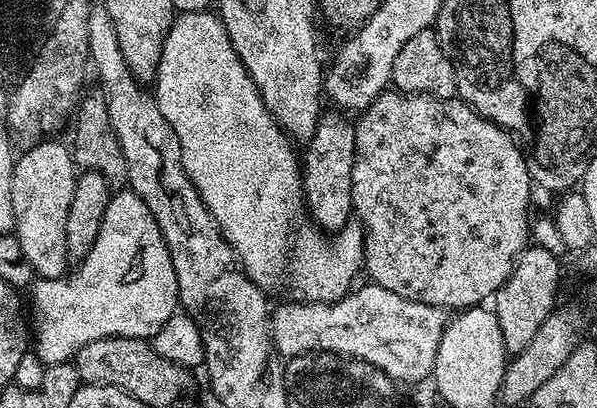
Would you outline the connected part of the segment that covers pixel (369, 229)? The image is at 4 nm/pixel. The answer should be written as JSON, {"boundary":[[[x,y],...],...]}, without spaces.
{"boundary":[[[387,91],[379,95],[359,117],[362,118],[354,125],[356,159],[352,167],[352,199],[354,200],[352,209],[364,234],[364,273],[370,276],[367,278],[373,284],[384,287],[404,299],[412,299],[416,303],[428,303],[432,307],[440,307],[447,311],[461,311],[489,302],[499,287],[510,278],[518,256],[522,254],[523,249],[527,248],[531,240],[532,182],[526,166],[523,146],[507,129],[502,129],[488,118],[480,116],[472,106],[454,97],[432,97],[429,93]]]}

